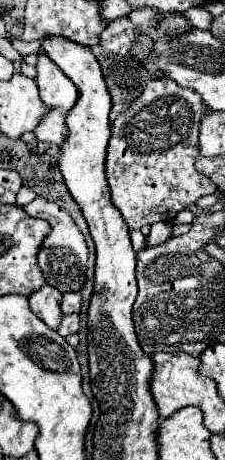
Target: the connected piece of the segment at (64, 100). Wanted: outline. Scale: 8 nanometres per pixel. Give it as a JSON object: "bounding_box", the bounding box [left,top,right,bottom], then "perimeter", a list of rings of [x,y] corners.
{"bounding_box":[36,53,78,111],"perimeter":[[[38,53],[38,63],[36,63],[36,85],[40,89],[40,99],[48,105],[48,107],[60,107],[64,111],[68,111],[76,97],[78,91],[74,87],[74,83],[58,69],[58,65],[44,53]]]}

